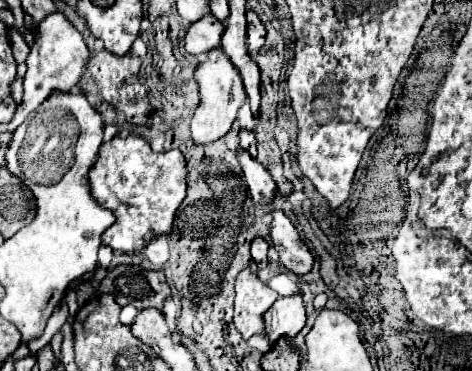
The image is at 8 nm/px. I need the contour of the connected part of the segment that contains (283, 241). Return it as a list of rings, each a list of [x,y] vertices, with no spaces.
[[[272,210],[270,236],[272,236],[274,248],[280,254],[280,262],[288,270],[292,270],[298,276],[310,272],[310,268],[314,264],[314,256],[306,248],[306,244],[300,240],[294,224],[282,210]]]

